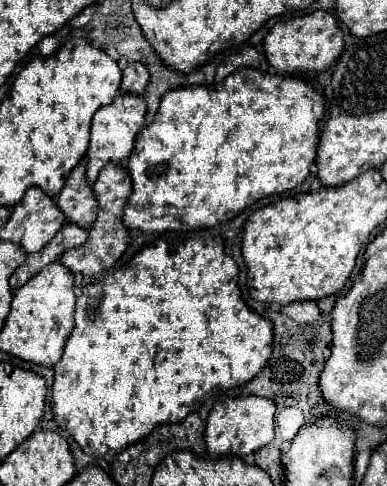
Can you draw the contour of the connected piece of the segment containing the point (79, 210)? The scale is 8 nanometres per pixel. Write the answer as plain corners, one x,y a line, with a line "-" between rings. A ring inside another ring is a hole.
86,161
72,169
64,189
58,195
58,207
64,211
68,221
78,223
84,229
92,227
98,215
98,201
92,185
86,181

